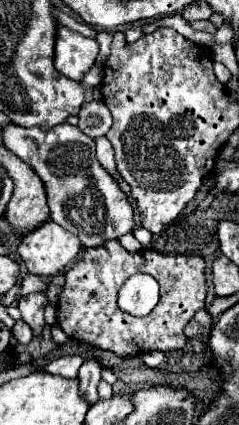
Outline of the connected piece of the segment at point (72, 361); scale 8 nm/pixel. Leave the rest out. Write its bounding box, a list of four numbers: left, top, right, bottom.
[45,355,83,379]

